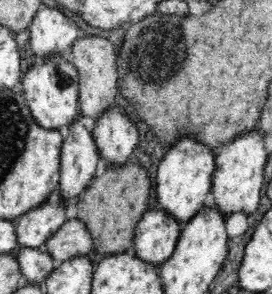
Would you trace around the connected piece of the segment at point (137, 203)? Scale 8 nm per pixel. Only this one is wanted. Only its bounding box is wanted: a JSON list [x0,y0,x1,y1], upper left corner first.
[77,161,150,259]

